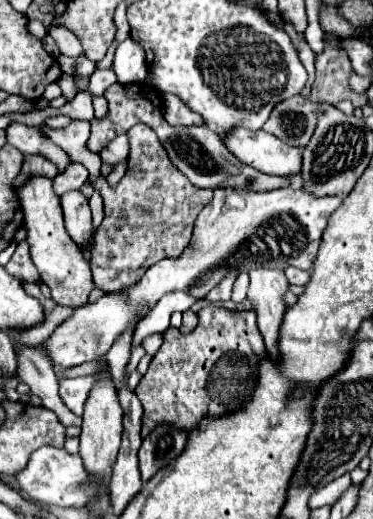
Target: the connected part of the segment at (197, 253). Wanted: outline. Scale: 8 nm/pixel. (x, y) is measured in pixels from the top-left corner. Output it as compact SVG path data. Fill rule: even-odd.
M231 186L215 188L211 202L203 208L195 222L193 240L183 252L183 258L167 258L157 262L135 286L125 292L105 294L97 302L75 310L75 314L57 326L55 332L43 342L47 358L59 368L73 368L99 358L99 354L105 354L113 340L129 324L137 322L143 308L153 308L155 302L171 290L205 298L207 292L231 270L247 272L251 266L279 266L281 270L295 266L301 270L311 270L327 220L341 206L341 202L343 198L339 196L317 198L307 194L303 188L295 190L291 186L269 192L249 192Z

